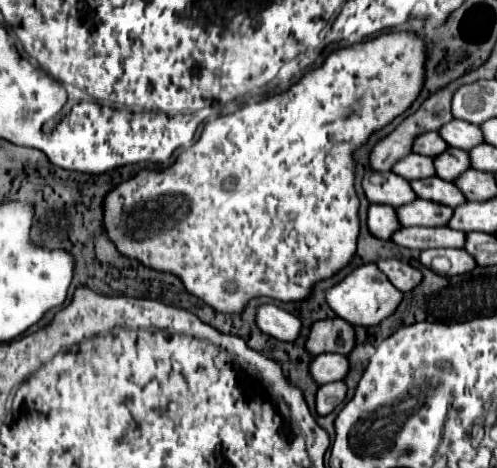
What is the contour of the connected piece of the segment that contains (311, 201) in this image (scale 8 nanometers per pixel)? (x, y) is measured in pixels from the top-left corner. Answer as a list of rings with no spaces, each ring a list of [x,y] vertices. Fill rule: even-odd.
[[[387,33],[371,41],[357,43],[353,47],[333,51],[319,69],[309,71],[303,79],[293,85],[289,91],[269,97],[267,101],[245,105],[231,115],[221,115],[215,121],[209,121],[199,137],[199,141],[183,151],[179,159],[165,171],[139,171],[133,179],[115,187],[105,199],[105,229],[115,247],[129,257],[137,257],[143,265],[149,265],[159,271],[169,271],[181,277],[185,289],[209,303],[215,311],[237,313],[251,297],[271,297],[277,301],[299,301],[311,293],[311,287],[319,279],[327,279],[345,267],[355,255],[357,233],[359,233],[359,199],[353,189],[353,171],[355,163],[351,159],[353,151],[367,141],[367,137],[391,123],[401,115],[419,95],[423,85],[423,63],[425,63],[425,43],[413,33]]]

